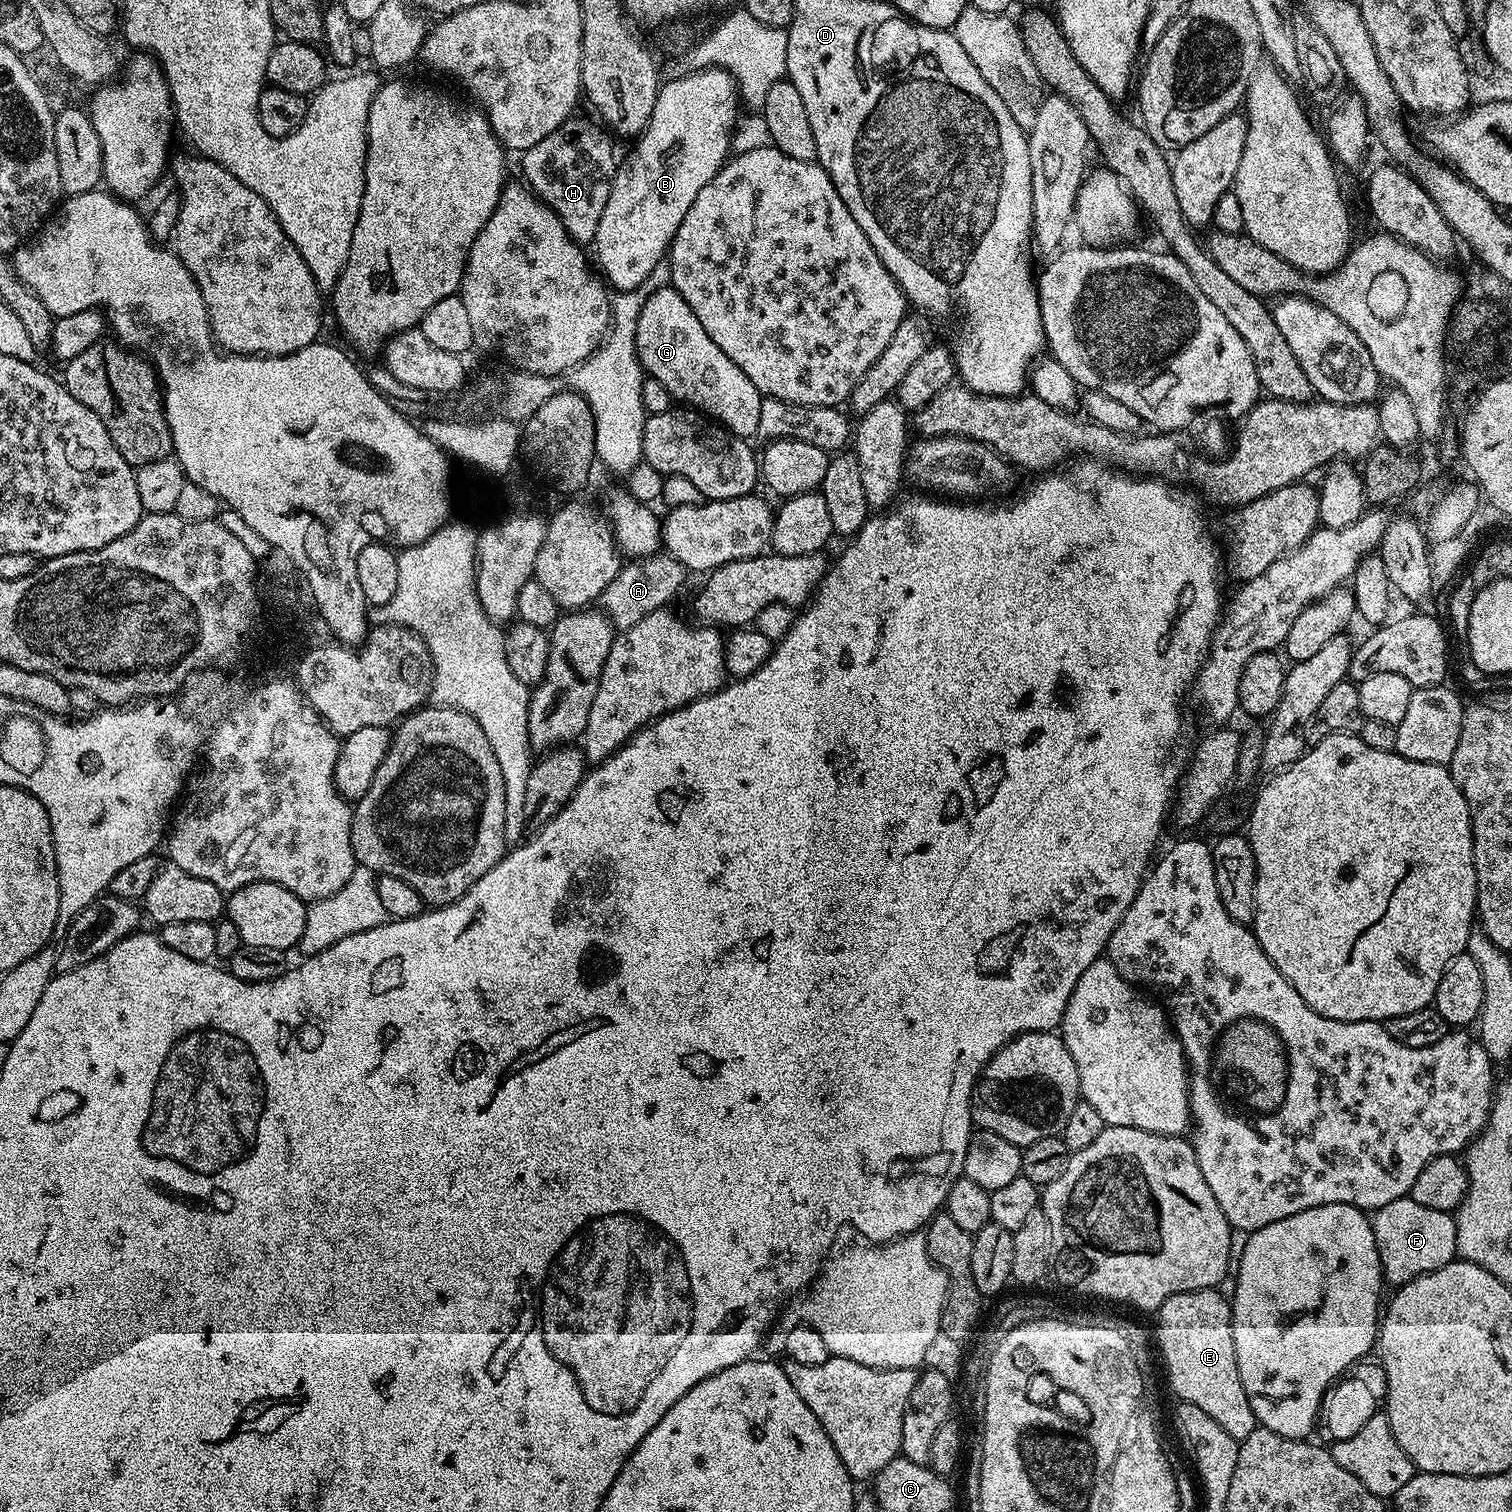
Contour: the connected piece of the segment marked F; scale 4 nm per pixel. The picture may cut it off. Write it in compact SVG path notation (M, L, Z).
M1408 1196L1398 1198L1371 1213L1374 1242L1384 1271L1384 1283L1399 1286L1430 1274L1457 1259L1456 1218L1451 1212L1430 1210Z

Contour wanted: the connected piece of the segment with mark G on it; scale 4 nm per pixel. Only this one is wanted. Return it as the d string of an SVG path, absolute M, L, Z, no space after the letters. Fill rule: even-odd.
M659 288L646 298L638 314L636 353L645 373L662 382L662 386L670 390L673 401L711 418L734 436L756 436L760 392L754 382L714 346L710 334L702 330L702 322L698 322L694 310L686 306L686 298L682 298L676 288Z

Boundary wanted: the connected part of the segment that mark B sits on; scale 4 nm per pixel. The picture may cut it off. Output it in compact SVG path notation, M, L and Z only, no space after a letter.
M704 68L661 83L654 102L654 114L650 114L646 130L635 137L633 144L636 145L629 150L628 157L619 161L610 198L606 198L606 207L598 221L598 234L594 241L596 260L600 263L603 279L613 289L616 287L617 293L623 294L642 286L650 270L667 257L674 234L678 234L678 226L682 226L682 218L686 218L686 210L690 210L694 198L698 198L698 190L702 190L702 186L706 186L706 182L710 182L710 178L714 178L725 160L729 159L732 128L738 119L736 104L736 79L722 68Z

